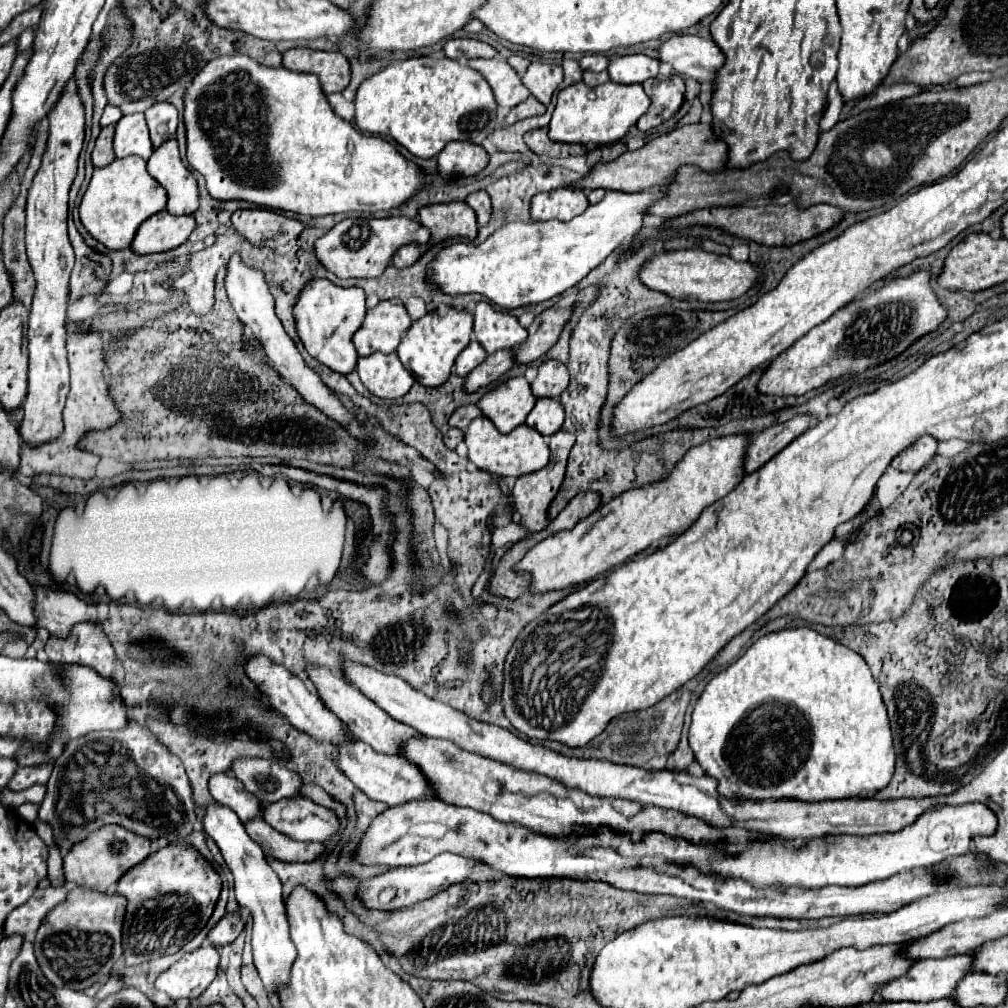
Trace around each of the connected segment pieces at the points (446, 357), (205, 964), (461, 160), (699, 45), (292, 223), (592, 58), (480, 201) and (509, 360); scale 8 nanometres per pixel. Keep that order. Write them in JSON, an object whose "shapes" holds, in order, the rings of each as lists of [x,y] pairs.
{"shapes":[[[[450,308],[446,316],[438,316],[434,312],[428,312],[424,318],[416,320],[410,330],[404,334],[396,354],[400,358],[400,362],[406,366],[406,370],[410,370],[410,374],[414,374],[414,378],[428,386],[428,388],[436,388],[440,384],[446,382],[446,378],[452,372],[454,360],[456,356],[468,346],[470,342],[470,334],[472,334],[472,314],[462,310],[454,310]]],[[[204,944],[198,950],[184,954],[174,966],[162,972],[154,986],[156,990],[166,992],[172,1000],[200,996],[216,978],[218,960],[218,950],[212,944]]],[[[450,142],[438,154],[438,174],[440,176],[476,176],[488,164],[488,154],[482,146],[470,142]]],[[[676,34],[662,42],[660,62],[670,62],[678,74],[712,84],[714,74],[724,62],[724,54],[712,40],[690,34]]],[[[238,210],[232,214],[232,226],[256,246],[278,248],[296,240],[304,230],[300,220],[272,210]]],[[[586,54],[580,60],[582,70],[592,70],[592,72],[602,72],[608,68],[608,58],[602,54]]],[[[476,190],[472,194],[466,196],[466,204],[476,212],[478,218],[478,226],[482,228],[488,220],[490,220],[490,196],[486,194],[486,190]]],[[[500,350],[498,354],[488,356],[480,366],[476,366],[466,378],[464,378],[464,390],[466,392],[476,392],[482,386],[492,384],[498,380],[506,370],[514,366],[514,358],[510,350]]]]}

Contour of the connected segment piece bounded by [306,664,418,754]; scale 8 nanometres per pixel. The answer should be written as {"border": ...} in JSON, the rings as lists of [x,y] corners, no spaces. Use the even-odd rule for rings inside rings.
{"border":[[[306,664],[306,672],[308,672],[308,678],[314,684],[320,700],[324,702],[324,706],[332,714],[336,714],[340,722],[344,722],[348,726],[352,736],[356,736],[358,740],[370,744],[374,750],[378,750],[382,754],[398,754],[398,750],[400,750],[400,746],[406,738],[418,736],[418,732],[414,732],[410,726],[402,724],[402,722],[396,722],[384,710],[380,710],[374,702],[370,702],[364,694],[360,694],[354,686],[350,686],[344,680],[342,674],[330,672],[328,668],[318,666],[318,664]]]}

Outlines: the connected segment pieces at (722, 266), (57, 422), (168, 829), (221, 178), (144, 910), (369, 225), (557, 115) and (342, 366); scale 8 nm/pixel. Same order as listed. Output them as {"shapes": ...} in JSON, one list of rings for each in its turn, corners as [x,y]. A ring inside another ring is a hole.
{"shapes":[[[[700,248],[690,250],[668,250],[648,258],[640,272],[638,280],[650,288],[668,294],[676,300],[688,302],[720,302],[720,300],[734,300],[740,298],[758,278],[762,276],[760,268],[750,262],[736,262],[730,256],[708,254]]],[[[70,84],[62,98],[54,104],[54,110],[48,114],[50,120],[50,138],[48,148],[42,158],[42,166],[32,182],[32,188],[28,192],[28,206],[26,206],[26,252],[28,262],[34,272],[36,290],[30,310],[30,322],[28,322],[28,394],[24,400],[24,422],[22,422],[22,440],[30,442],[32,446],[38,446],[38,442],[48,442],[50,438],[56,438],[62,434],[62,408],[70,390],[68,382],[68,362],[66,362],[66,310],[68,310],[68,292],[70,292],[70,272],[74,266],[74,252],[68,242],[66,232],[66,216],[68,216],[68,192],[76,174],[78,154],[82,150],[84,140],[84,110],[82,102],[78,98],[76,88]]],[[[130,718],[124,730],[90,732],[64,744],[64,752],[54,760],[52,776],[46,782],[46,796],[40,804],[38,820],[52,826],[54,844],[60,848],[60,854],[66,856],[74,844],[86,840],[90,832],[106,824],[124,826],[146,838],[168,836],[170,840],[174,840],[178,836],[186,836],[196,824],[198,816],[196,804],[192,800],[192,788],[180,758],[172,754],[152,732],[144,730]]],[[[246,54],[206,62],[184,92],[188,164],[206,178],[216,200],[246,200],[262,208],[304,216],[392,210],[424,186],[424,174],[386,140],[356,130],[336,116],[314,74],[268,68]]],[[[170,844],[150,854],[146,862],[128,870],[118,882],[118,894],[126,896],[124,956],[126,964],[142,964],[164,954],[176,954],[192,940],[214,912],[222,890],[222,880],[210,862],[188,844]]],[[[406,216],[388,218],[346,218],[314,242],[318,262],[338,278],[376,278],[388,266],[394,250],[402,244],[426,244],[428,230]]],[[[576,82],[558,94],[556,110],[550,120],[550,138],[554,142],[568,144],[612,144],[624,138],[630,126],[648,110],[650,98],[644,94],[642,84],[616,84],[606,82],[596,88],[586,88],[584,82]],[[588,90],[592,98],[588,98]]],[[[314,280],[302,290],[296,306],[296,330],[310,356],[338,374],[350,374],[356,368],[358,352],[354,350],[352,336],[362,326],[366,316],[366,294],[358,288],[338,288],[330,280]]]]}

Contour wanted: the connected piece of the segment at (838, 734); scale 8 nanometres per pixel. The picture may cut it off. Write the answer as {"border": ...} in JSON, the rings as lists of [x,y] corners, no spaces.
{"border":[[[808,626],[788,628],[788,630],[772,632],[772,634],[758,638],[736,662],[732,662],[728,668],[718,672],[706,684],[704,692],[700,694],[700,698],[694,706],[688,740],[690,740],[690,748],[694,750],[694,758],[698,760],[702,770],[718,782],[718,792],[724,798],[734,798],[740,802],[742,800],[768,800],[768,798],[776,798],[776,800],[778,798],[796,798],[802,802],[820,802],[820,800],[872,796],[890,784],[890,780],[894,776],[894,762],[896,762],[886,706],[882,702],[878,684],[874,682],[864,658],[858,656],[854,650],[842,646],[840,642],[836,642],[828,636],[818,634],[816,630],[812,630]]]}

